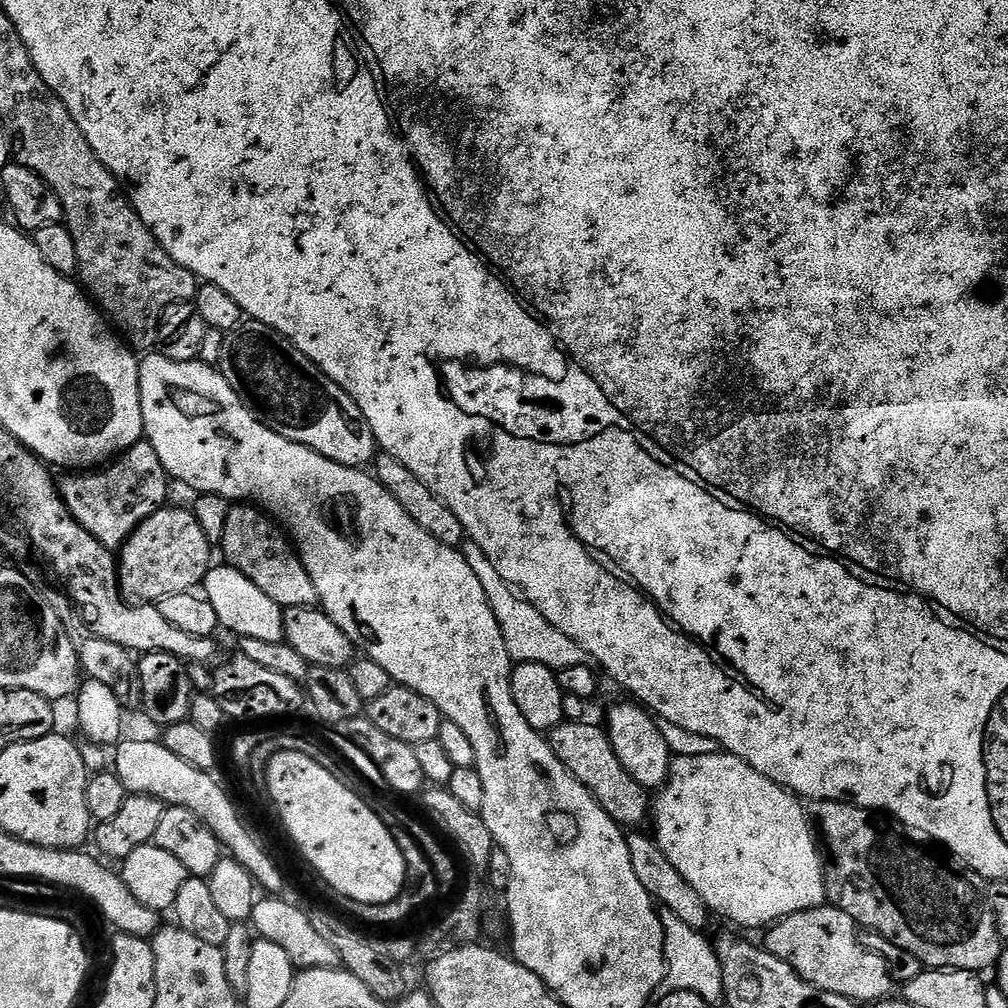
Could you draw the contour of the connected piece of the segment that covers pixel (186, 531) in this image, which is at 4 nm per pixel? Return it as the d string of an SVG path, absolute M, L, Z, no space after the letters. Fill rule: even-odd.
M187 507L159 508L146 522L134 530L134 534L118 552L118 579L120 591L136 602L159 602L170 594L182 594L199 589L204 575L213 567L214 546L206 542L202 526Z

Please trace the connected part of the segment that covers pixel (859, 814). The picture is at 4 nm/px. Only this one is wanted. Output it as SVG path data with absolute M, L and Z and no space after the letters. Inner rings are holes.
M818 800L811 805L810 812L818 825L819 835L822 840L824 835L828 843L824 885L828 887L826 900L831 907L850 914L861 929L877 932L904 952L914 954L914 958L918 958L928 970L984 974L991 964L993 967L999 961L1002 941L996 929L996 915L992 912L990 884L983 876L951 854L939 856L915 844L911 840L913 837L899 823L870 814L869 809L859 808L856 804L843 800Z

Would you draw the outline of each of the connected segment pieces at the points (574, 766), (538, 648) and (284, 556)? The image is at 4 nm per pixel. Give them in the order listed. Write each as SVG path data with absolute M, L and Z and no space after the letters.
M569 720L553 728L550 733L552 755L560 761L569 776L576 779L576 783L584 785L584 790L592 795L614 818L614 822L625 830L636 830L641 827L643 820L650 816L649 793L630 774L626 774L626 766L618 762L618 754L614 754L614 746L610 742L607 731L596 724L588 724L579 720Z
M465 539L462 551L466 562L470 562L470 570L474 570L478 582L482 582L482 590L486 590L486 602L490 602L490 610L494 610L494 618L498 618L498 626L502 630L502 638L506 642L506 650L512 661L516 664L538 662L538 666L557 670L566 666L582 666L589 663L586 650L582 650L582 646L578 646L578 642L566 638L566 634L562 634L562 630L550 626L550 622L546 622L546 618L542 618L542 614L538 614L538 610L534 610L532 604L517 594L500 577L498 570L494 570L490 558L486 558L486 554L482 554L482 550L478 550L474 541Z
M233 506L230 518L226 518L226 534L222 534L219 551L224 551L223 563L227 567L238 570L262 590L280 608L317 607L320 595L314 590L314 582L310 582L310 574L306 574L306 566L302 566L296 549L287 535L261 509L255 506Z

